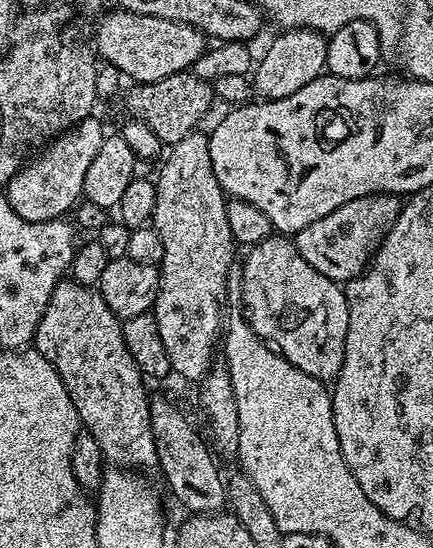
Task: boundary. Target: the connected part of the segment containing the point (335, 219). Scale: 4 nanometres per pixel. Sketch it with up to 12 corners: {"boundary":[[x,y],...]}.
{"boundary":[[362,196],[294,233],[336,282],[363,275],[400,197]]}

